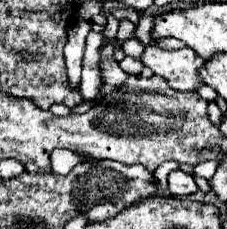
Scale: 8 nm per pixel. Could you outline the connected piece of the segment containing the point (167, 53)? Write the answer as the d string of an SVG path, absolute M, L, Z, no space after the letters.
M148 44L140 60L156 76L162 76L168 82L168 86L174 90L190 92L202 86L198 70L204 66L204 58L200 58L190 48L164 50L158 44Z

